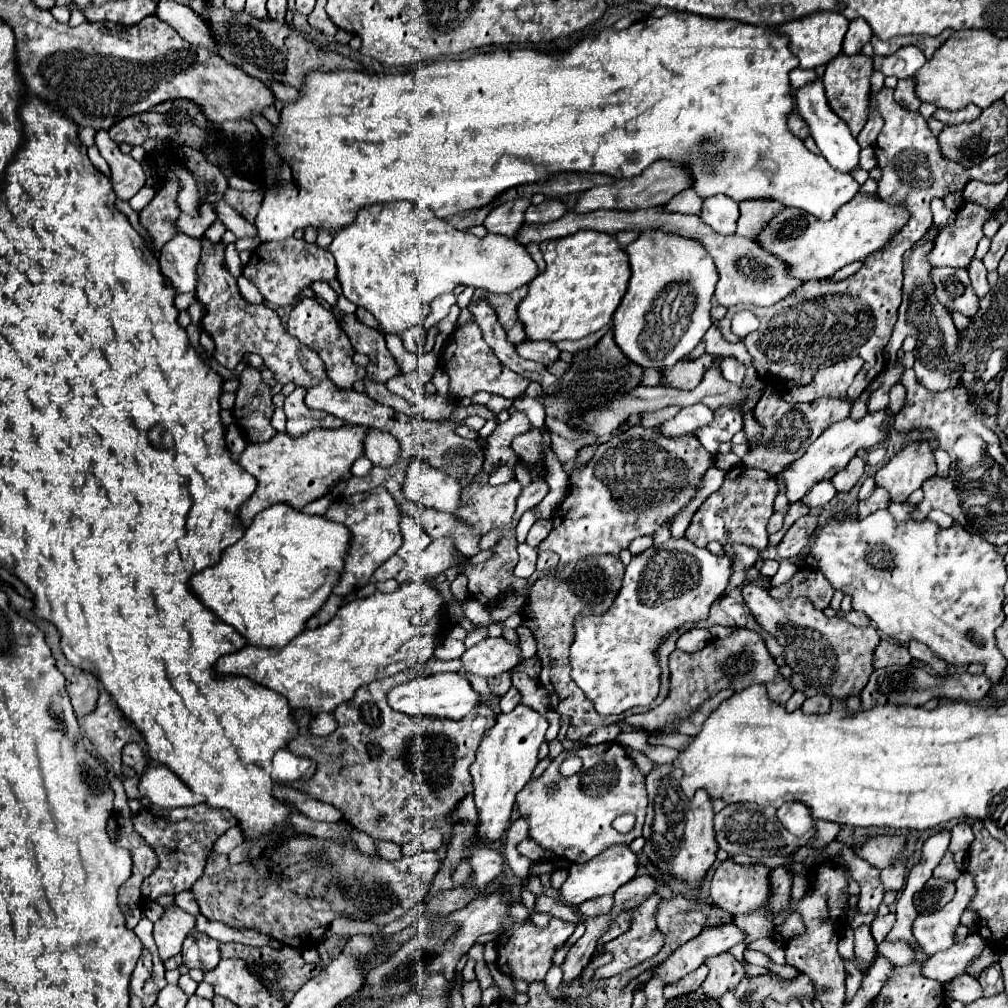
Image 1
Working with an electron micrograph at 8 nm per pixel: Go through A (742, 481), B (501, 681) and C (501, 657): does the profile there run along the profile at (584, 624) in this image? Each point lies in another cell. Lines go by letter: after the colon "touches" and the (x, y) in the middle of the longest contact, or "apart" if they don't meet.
A: touches (693, 544)
B: apart
C: apart

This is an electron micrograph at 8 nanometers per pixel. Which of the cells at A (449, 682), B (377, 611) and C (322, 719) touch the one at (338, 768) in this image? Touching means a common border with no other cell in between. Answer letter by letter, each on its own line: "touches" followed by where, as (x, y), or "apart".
A: touches (426, 715)
B: touches (378, 679)
C: touches (328, 733)

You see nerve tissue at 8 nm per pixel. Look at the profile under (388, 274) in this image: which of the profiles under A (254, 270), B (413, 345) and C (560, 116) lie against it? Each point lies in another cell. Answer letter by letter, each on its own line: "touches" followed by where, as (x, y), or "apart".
A: touches (334, 260)
B: touches (409, 328)
C: touches (388, 202)

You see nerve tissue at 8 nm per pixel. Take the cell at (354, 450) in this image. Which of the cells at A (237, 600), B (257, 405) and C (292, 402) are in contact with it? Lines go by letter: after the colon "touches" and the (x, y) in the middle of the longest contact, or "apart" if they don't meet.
A: touches (271, 506)
B: touches (264, 441)
C: touches (313, 429)

